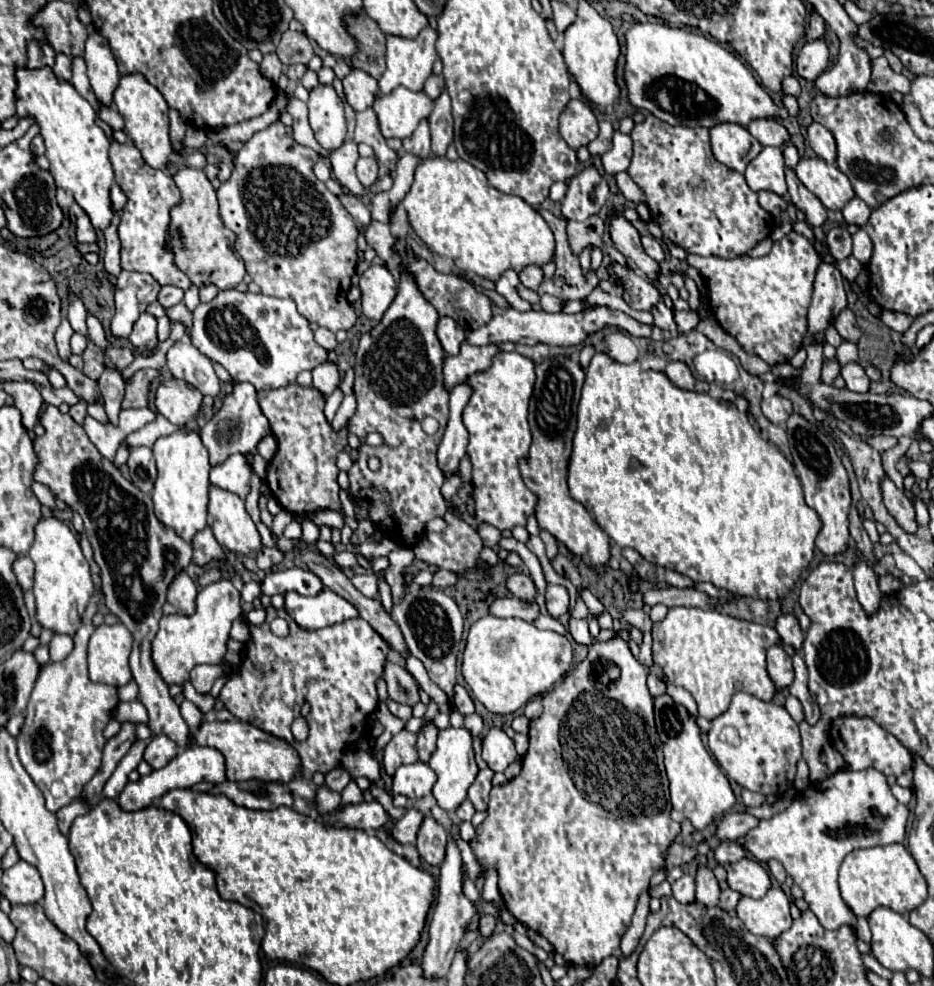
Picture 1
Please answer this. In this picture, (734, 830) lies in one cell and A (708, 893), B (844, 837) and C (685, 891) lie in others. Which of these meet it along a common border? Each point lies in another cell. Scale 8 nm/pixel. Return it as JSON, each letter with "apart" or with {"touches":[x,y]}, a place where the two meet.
{"A":"apart","B":{"touches":[752,828]},"C":"apart"}

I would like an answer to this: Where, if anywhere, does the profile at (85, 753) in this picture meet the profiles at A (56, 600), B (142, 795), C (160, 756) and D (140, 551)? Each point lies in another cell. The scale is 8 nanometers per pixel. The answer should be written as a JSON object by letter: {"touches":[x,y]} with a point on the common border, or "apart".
{"A":{"touches":[91,580]},"B":"apart","C":"apart","D":{"touches":[96,563]}}

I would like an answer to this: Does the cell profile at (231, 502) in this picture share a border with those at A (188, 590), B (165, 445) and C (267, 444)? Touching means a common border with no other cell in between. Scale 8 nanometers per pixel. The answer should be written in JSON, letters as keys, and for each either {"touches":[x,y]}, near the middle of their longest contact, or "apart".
{"A":"apart","B":{"touches":[207,505]},"C":"apart"}

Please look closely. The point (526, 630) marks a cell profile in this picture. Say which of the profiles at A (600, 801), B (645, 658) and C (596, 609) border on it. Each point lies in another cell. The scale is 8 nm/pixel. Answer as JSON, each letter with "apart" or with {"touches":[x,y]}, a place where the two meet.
{"A":{"touches":[557,683]},"B":"apart","C":"apart"}

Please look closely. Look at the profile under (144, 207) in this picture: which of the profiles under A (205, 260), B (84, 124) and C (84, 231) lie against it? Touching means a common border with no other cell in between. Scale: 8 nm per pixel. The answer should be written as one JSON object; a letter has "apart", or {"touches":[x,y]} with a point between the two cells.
{"A":{"touches":[170,232]},"B":{"touches":[110,160]},"C":"apart"}

